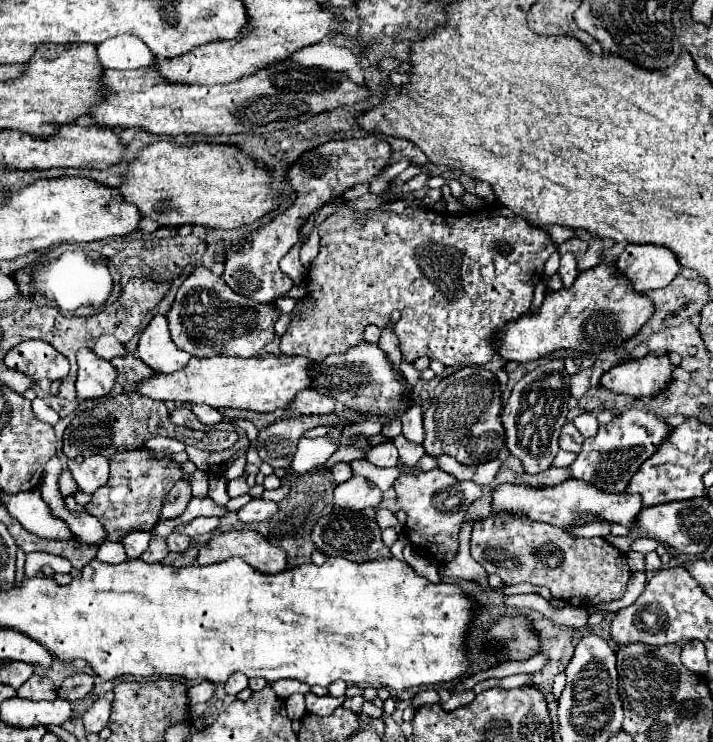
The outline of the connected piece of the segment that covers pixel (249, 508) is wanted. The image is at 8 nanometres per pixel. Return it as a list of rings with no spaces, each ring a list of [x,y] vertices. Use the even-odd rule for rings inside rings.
[[[253,498],[249,504],[245,504],[237,516],[243,524],[249,524],[249,522],[265,522],[273,516],[273,512],[277,512],[279,504],[273,502],[273,500],[265,500],[265,498]]]

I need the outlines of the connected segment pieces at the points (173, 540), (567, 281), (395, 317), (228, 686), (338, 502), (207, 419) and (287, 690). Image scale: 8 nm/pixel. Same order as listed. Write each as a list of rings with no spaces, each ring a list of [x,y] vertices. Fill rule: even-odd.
[[[173,532],[173,534],[169,534],[169,536],[165,538],[165,542],[167,542],[167,548],[169,548],[171,552],[185,552],[185,550],[189,548],[189,544],[191,544],[191,538],[185,536],[185,534]]]
[[[573,252],[561,254],[561,266],[559,266],[559,276],[563,280],[563,286],[571,286],[575,276],[577,276],[577,260]]]
[[[395,310],[391,314],[391,320],[385,328],[381,328],[381,338],[379,338],[379,346],[383,352],[387,352],[387,358],[391,358],[391,362],[395,362],[395,368],[399,368],[401,364],[401,350],[399,350],[399,342],[397,342],[397,334],[395,334],[395,324],[399,322],[401,314],[399,310]]]
[[[233,674],[227,682],[225,682],[225,692],[235,696],[239,694],[243,688],[247,688],[247,676],[245,674]]]
[[[353,476],[351,480],[337,484],[333,490],[335,508],[365,510],[375,508],[379,502],[381,502],[381,490],[363,476]]]
[[[199,404],[199,406],[191,406],[191,410],[195,412],[195,416],[207,424],[207,426],[213,426],[213,424],[219,424],[223,420],[223,414],[211,406],[205,406],[205,404]]]
[[[277,680],[271,684],[273,692],[281,698],[281,700],[287,700],[291,694],[307,694],[309,692],[309,686],[307,684],[301,684],[301,682],[295,682],[295,680]]]

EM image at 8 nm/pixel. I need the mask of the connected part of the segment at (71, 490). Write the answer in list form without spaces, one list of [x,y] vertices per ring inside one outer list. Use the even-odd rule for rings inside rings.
[[[63,470],[59,476],[59,490],[63,496],[71,496],[75,494],[75,482],[71,482],[71,472]]]

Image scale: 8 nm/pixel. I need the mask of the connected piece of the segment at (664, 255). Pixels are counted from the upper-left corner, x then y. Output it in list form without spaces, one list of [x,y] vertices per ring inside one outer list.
[[[627,244],[615,262],[615,270],[631,280],[637,294],[665,288],[681,270],[675,254],[653,244]]]

